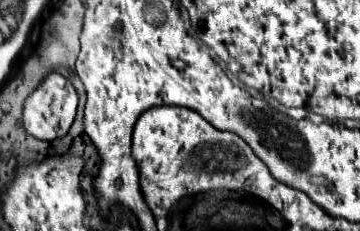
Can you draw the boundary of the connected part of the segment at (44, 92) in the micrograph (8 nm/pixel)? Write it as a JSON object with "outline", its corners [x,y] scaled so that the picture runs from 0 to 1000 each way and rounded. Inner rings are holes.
{"outline":[[[139,316],[67,446],[67,558],[117,610],[150,610],[161,593],[178,593],[206,524],[211,463],[217,463],[217,411],[200,359],[167,316]]]}

